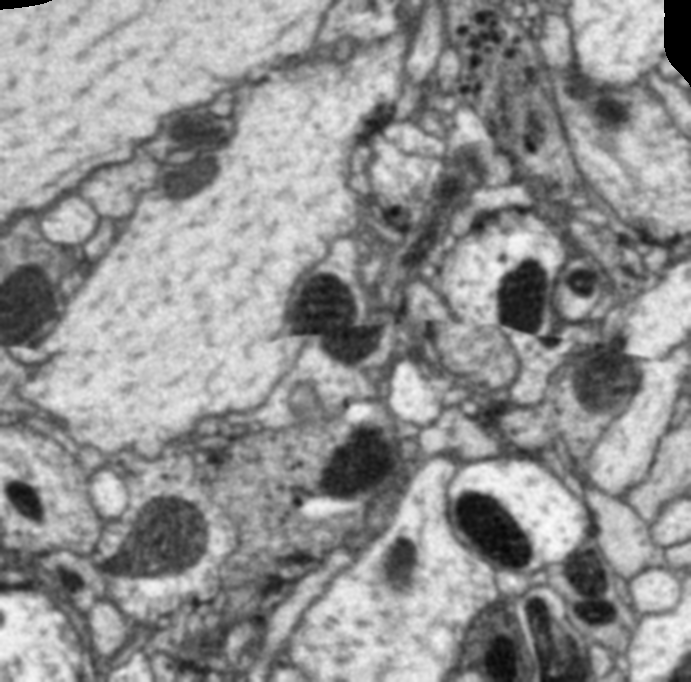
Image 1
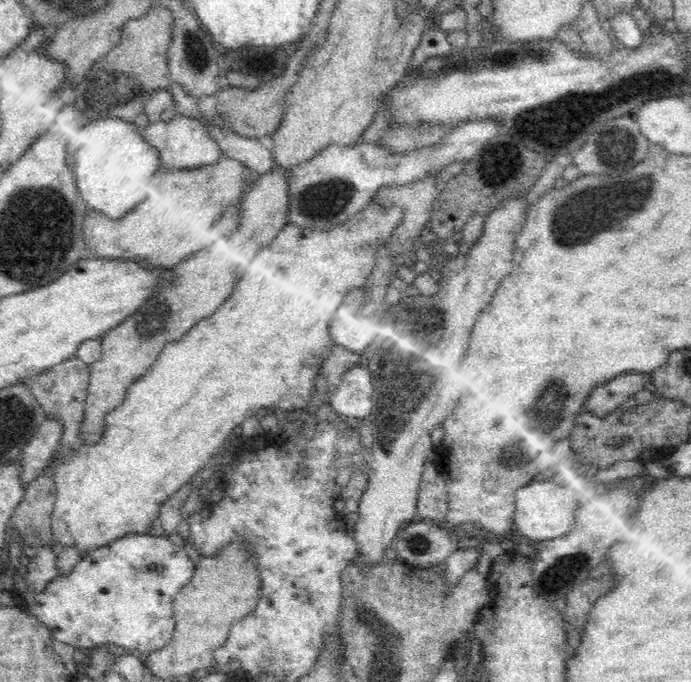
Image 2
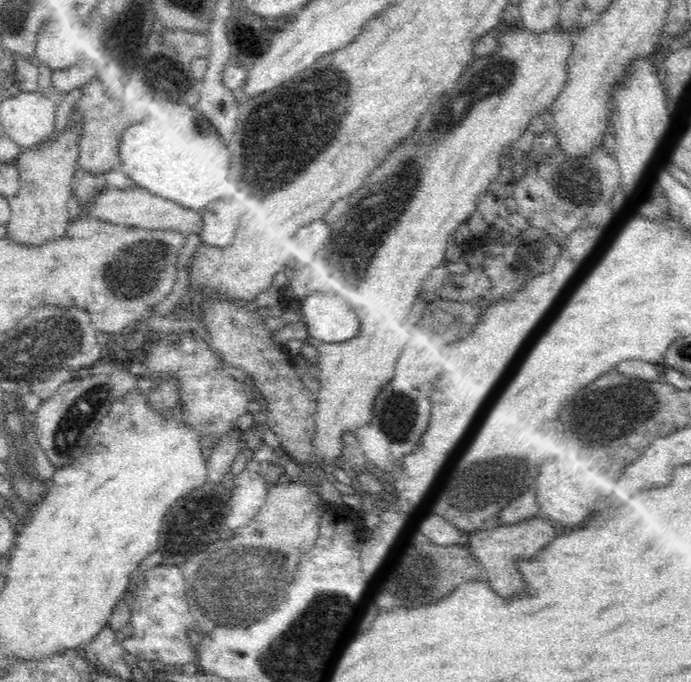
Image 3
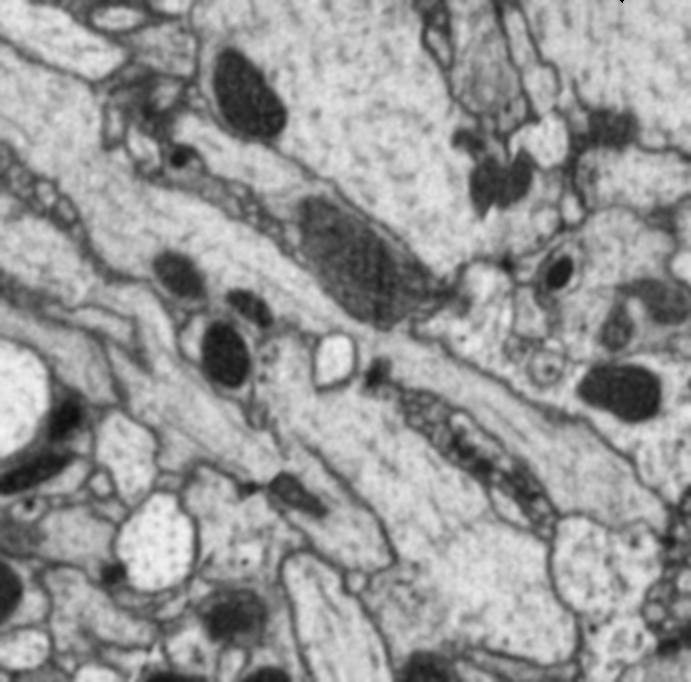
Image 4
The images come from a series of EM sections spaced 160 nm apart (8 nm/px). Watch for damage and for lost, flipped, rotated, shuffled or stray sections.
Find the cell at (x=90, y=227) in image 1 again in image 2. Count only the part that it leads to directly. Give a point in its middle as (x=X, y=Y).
(x=545, y=511)

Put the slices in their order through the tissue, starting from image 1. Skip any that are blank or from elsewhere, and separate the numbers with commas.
1, 3, 4, 2

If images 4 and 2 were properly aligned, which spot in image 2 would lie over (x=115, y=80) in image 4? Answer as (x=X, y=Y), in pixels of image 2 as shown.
(x=577, y=74)

